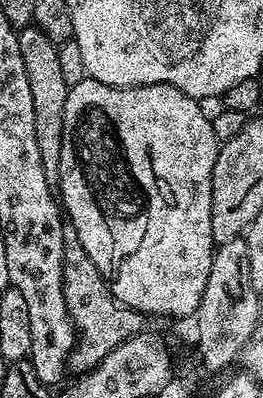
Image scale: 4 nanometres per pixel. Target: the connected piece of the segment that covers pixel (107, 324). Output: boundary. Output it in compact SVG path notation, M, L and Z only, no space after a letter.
M70 223L63 226L63 290L67 310L77 334L73 351L67 356L67 368L72 374L82 375L90 369L96 369L113 347L144 332L144 314L123 305L111 294L111 286L107 284L101 271L97 271L93 259L85 255L85 247L81 247L77 231Z

